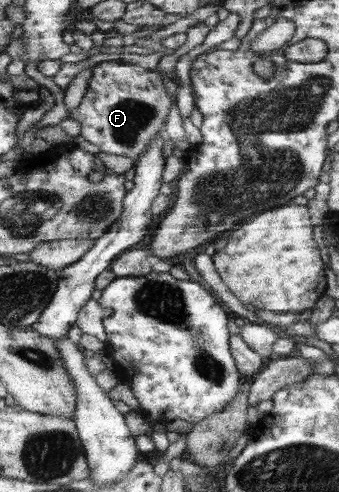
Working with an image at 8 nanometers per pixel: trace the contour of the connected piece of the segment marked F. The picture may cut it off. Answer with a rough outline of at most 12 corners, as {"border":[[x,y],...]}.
{"border":[[104,61],[69,117],[137,161],[165,129],[163,75]]}

